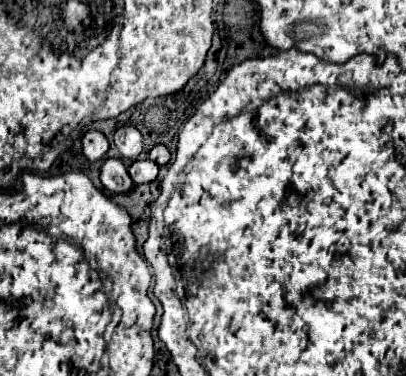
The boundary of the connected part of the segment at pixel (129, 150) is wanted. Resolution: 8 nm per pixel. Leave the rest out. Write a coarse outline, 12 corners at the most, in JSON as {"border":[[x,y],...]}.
{"border":[[124,125],[114,133],[118,151],[128,159],[142,153],[142,135]]}

